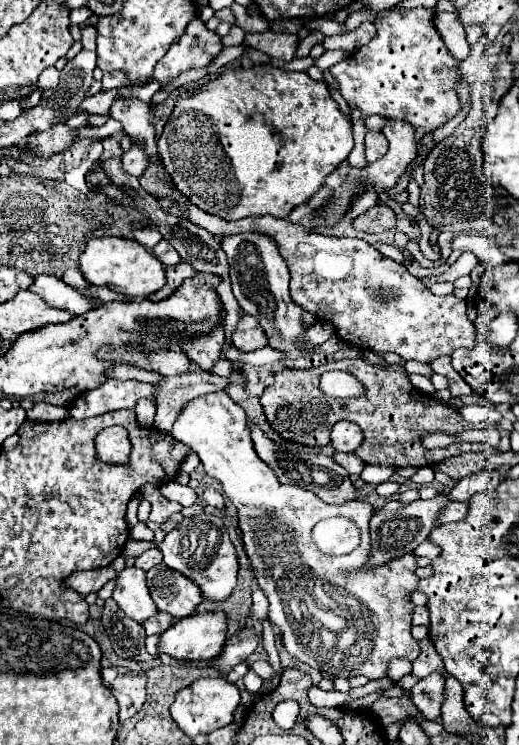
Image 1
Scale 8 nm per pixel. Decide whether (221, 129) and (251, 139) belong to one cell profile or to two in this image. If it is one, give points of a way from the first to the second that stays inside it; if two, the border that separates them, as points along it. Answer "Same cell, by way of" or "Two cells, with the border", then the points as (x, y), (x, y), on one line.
Same cell, by way of (237, 132)

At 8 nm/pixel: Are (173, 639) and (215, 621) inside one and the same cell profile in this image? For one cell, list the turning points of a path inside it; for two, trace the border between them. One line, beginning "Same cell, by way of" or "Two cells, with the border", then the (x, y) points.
Same cell, by way of (194, 632)

